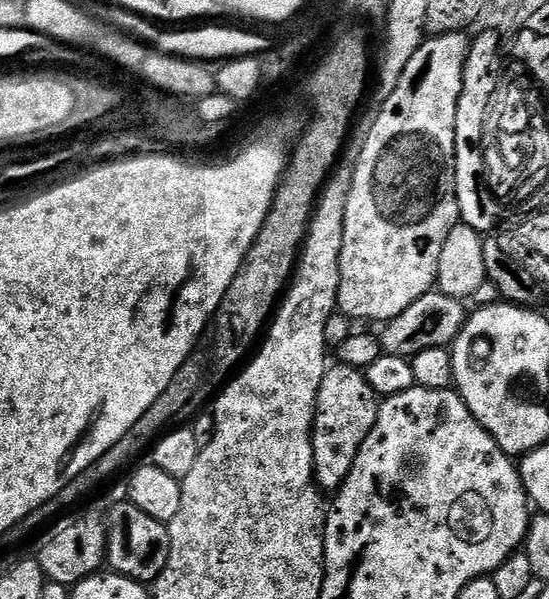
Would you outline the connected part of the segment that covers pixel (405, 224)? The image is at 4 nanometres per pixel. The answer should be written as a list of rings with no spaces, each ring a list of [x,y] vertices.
[[[452,33],[424,38],[420,47],[409,58],[404,72],[393,89],[383,100],[383,108],[375,115],[367,136],[363,139],[363,148],[355,159],[355,172],[349,175],[350,187],[348,189],[347,204],[344,211],[343,244],[339,258],[339,302],[338,310],[352,320],[371,318],[376,325],[382,325],[388,319],[397,317],[417,301],[426,291],[436,286],[437,261],[441,257],[441,245],[445,245],[445,237],[454,227],[460,226],[459,202],[455,196],[453,182],[453,156],[455,154],[455,108],[458,106],[459,97],[463,91],[463,68],[468,62],[466,34]]]

